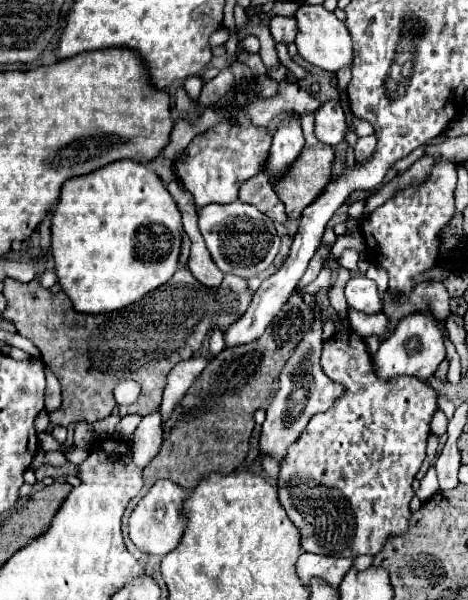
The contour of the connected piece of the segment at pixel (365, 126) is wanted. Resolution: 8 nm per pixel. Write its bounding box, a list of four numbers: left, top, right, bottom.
[352,117,374,137]

